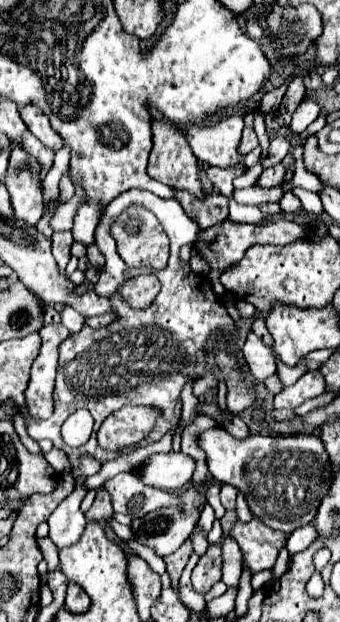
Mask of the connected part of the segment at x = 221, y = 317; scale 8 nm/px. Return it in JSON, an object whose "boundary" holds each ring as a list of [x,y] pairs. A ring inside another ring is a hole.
{"boundary":[[[131,189],[121,193],[115,201],[111,201],[105,207],[103,221],[99,223],[95,231],[95,245],[105,255],[105,267],[101,269],[101,277],[95,285],[95,293],[99,297],[109,297],[113,291],[129,277],[137,275],[135,269],[129,269],[117,253],[117,245],[111,235],[111,223],[117,221],[117,217],[129,209],[131,205],[141,205],[155,213],[159,223],[163,225],[169,241],[171,241],[171,257],[169,265],[161,271],[155,271],[157,279],[161,281],[161,291],[153,305],[143,311],[133,311],[119,299],[111,303],[111,315],[115,319],[101,329],[93,329],[87,323],[79,333],[71,333],[61,345],[59,345],[59,365],[57,365],[57,381],[55,381],[55,413],[45,421],[31,421],[27,417],[27,429],[29,435],[35,441],[51,439],[57,449],[63,449],[69,457],[71,467],[77,471],[81,465],[81,457],[89,455],[95,461],[103,463],[103,453],[95,453],[95,431],[91,439],[81,447],[67,447],[59,439],[59,429],[63,421],[75,413],[77,409],[87,409],[95,417],[97,429],[107,415],[113,411],[125,407],[125,405],[149,405],[159,407],[163,411],[161,421],[155,425],[155,429],[149,433],[145,443],[155,443],[163,435],[167,435],[171,429],[179,425],[181,419],[181,389],[187,381],[197,381],[199,377],[187,375],[189,367],[205,367],[207,365],[207,341],[217,337],[235,337],[239,331],[235,327],[235,321],[227,315],[227,309],[215,295],[211,283],[207,277],[199,277],[189,269],[187,263],[179,261],[179,249],[181,245],[187,245],[189,241],[195,241],[195,231],[199,227],[185,215],[183,207],[177,199],[161,199],[153,195],[151,191]],[[109,369],[113,373],[121,375],[121,379],[109,379]]]}

